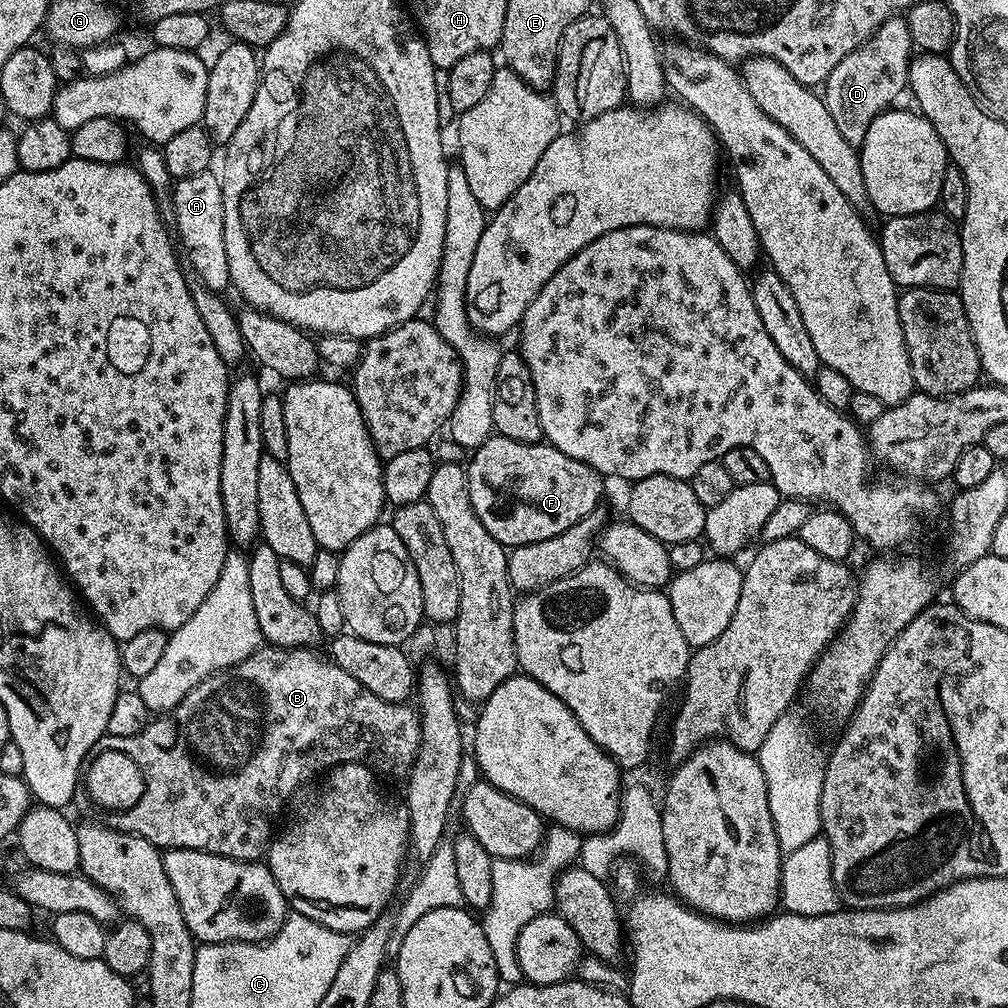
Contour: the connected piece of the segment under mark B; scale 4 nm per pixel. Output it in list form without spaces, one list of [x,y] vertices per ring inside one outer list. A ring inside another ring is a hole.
[[[261,646],[257,648],[254,654],[250,654],[250,658],[238,662],[233,668],[225,668],[215,672],[213,676],[206,677],[202,682],[198,682],[198,686],[194,686],[194,690],[190,690],[190,694],[186,694],[186,698],[182,698],[182,702],[178,702],[178,706],[174,706],[169,712],[163,713],[159,718],[149,719],[148,723],[144,725],[144,729],[150,730],[154,740],[164,740],[164,756],[174,758],[174,760],[166,760],[168,770],[176,770],[174,772],[174,784],[168,784],[168,786],[152,784],[152,788],[145,788],[148,798],[139,798],[136,805],[109,815],[109,820],[106,820],[107,827],[146,838],[146,842],[150,842],[154,847],[161,850],[189,848],[199,852],[209,852],[215,856],[228,856],[231,860],[263,861],[268,845],[274,839],[272,827],[275,826],[280,811],[287,806],[288,799],[303,784],[310,783],[316,775],[319,777],[321,774],[337,768],[339,764],[355,764],[367,761],[369,759],[367,756],[376,748],[378,755],[392,756],[392,772],[394,775],[400,776],[400,778],[407,777],[408,773],[412,771],[412,763],[415,762],[420,749],[420,714],[413,705],[412,708],[410,705],[411,703],[408,702],[403,704],[386,702],[382,698],[378,698],[378,694],[370,694],[370,690],[366,690],[366,686],[362,686],[358,682],[358,678],[350,678],[350,674],[346,674],[346,670],[339,668],[330,658],[324,657],[323,660],[312,648]]]

